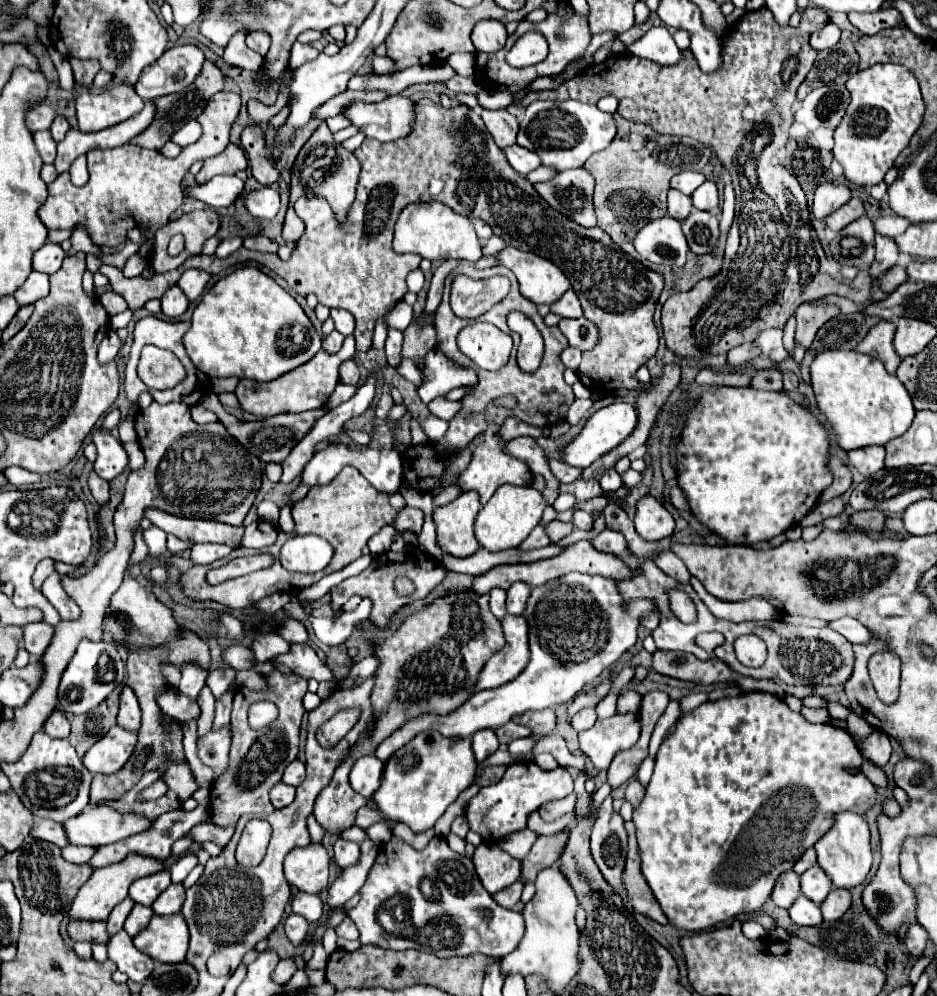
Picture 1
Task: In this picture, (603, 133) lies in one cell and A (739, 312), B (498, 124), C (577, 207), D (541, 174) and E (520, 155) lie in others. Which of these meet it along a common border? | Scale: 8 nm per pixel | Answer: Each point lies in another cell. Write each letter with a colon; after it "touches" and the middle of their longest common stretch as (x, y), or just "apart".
A: touches (575, 100)
B: touches (518, 130)
C: touches (571, 168)
D: touches (550, 166)
E: touches (531, 150)

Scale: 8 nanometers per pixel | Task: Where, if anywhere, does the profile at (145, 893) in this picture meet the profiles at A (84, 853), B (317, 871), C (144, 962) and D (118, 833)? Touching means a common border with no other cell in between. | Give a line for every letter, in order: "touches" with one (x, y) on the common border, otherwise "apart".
A: apart
B: apart
C: apart
D: apart

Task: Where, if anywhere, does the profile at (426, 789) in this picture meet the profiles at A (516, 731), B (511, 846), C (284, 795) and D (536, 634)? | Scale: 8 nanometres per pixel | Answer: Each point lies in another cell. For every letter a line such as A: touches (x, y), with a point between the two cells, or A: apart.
A: touches (497, 736)
B: apart
C: apart
D: touches (441, 734)

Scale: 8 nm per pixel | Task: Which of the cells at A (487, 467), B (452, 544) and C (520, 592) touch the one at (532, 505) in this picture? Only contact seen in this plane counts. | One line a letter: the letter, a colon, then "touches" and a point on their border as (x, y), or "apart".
A: touches (504, 484)
B: touches (474, 521)
C: apart

